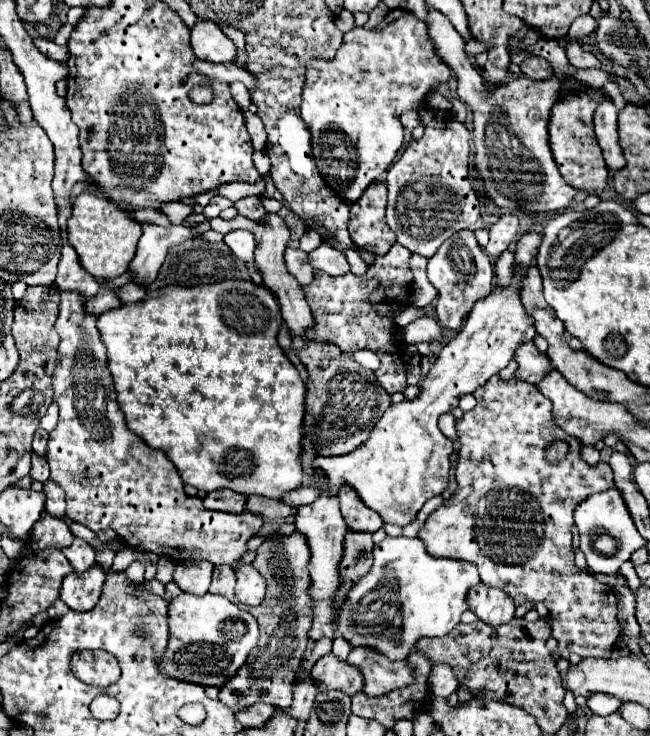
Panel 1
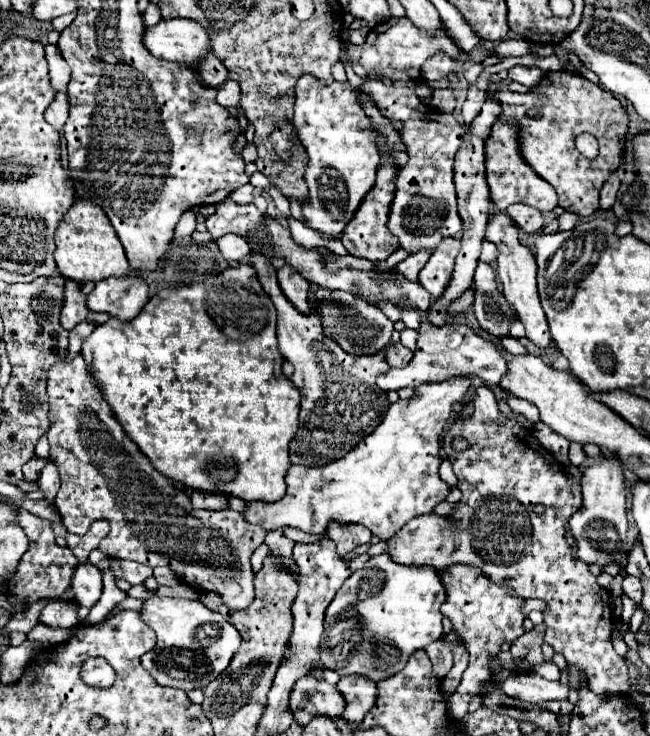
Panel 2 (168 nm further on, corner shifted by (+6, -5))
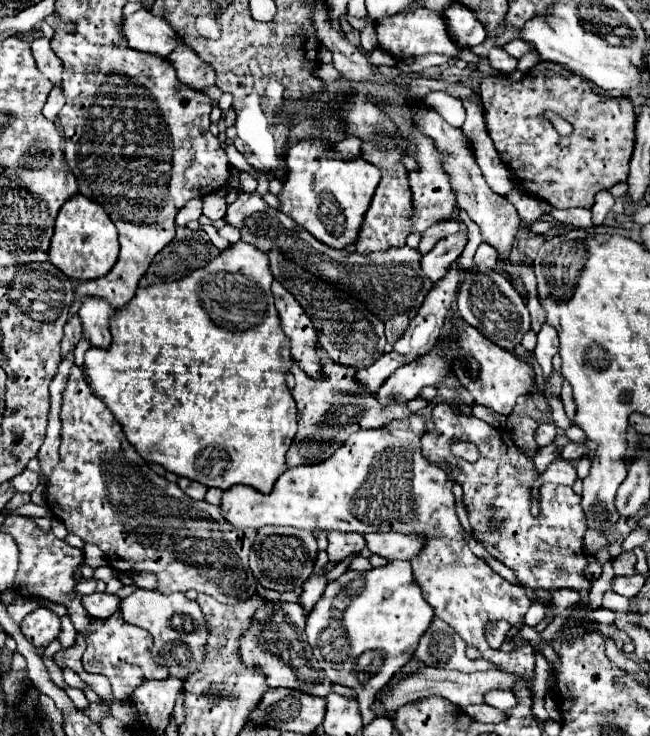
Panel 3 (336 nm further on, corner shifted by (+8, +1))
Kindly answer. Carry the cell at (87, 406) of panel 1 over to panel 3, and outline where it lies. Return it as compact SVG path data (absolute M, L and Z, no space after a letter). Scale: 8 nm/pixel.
M76 364L72 366L62 392L60 422L60 464L48 478L46 502L50 512L64 522L68 532L98 546L106 554L110 566L120 572L154 572L158 576L156 590L162 594L194 588L196 592L206 592L218 602L228 604L232 598L244 600L256 592L252 570L248 566L248 554L256 540L256 530L232 526L224 520L220 506L208 502L194 504L194 500L188 498L178 484L158 476L126 440L120 424L114 420L104 402L94 396L84 370Z

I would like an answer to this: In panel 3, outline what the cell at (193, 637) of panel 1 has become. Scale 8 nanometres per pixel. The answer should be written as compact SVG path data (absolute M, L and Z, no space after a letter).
M138 588L130 596L120 602L120 610L124 620L134 626L148 630L154 638L152 658L168 668L168 672L180 680L188 678L198 670L198 666L206 658L206 642L208 642L208 622L196 604L196 600L188 600L182 592L162 594L158 590Z

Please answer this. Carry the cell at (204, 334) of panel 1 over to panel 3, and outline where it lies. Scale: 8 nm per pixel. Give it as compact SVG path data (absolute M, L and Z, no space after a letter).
M236 242L236 246L230 246L226 252L218 254L210 264L204 268L194 270L192 274L184 276L176 282L164 282L164 284L152 284L148 288L138 288L136 296L128 306L112 318L112 344L110 348L96 348L90 346L86 350L84 358L84 372L88 376L88 382L94 390L94 394L104 400L104 404L112 410L118 424L124 428L124 434L128 442L136 448L136 452L144 460L152 460L160 466L164 466L168 472L174 472L178 476L196 480L204 486L216 486L222 490L228 490L236 484L246 484L262 494L268 494L274 488L276 478L288 468L286 466L286 452L290 448L290 442L296 434L296 402L286 386L284 374L290 370L292 356L290 356L290 342L288 336L282 332L280 316L274 306L274 298L270 292L274 276L270 272L270 260L264 252L260 252L256 246L248 242Z

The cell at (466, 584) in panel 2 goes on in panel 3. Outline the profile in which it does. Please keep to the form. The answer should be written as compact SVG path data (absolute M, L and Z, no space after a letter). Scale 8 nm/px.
M422 414L394 420L384 428L360 430L328 460L288 468L276 480L270 494L262 494L252 486L232 486L222 496L222 514L236 528L290 526L308 532L424 534L428 538L426 548L410 564L426 602L436 610L436 618L448 622L466 646L476 648L484 660L494 662L504 672L516 672L522 678L528 678L534 670L533 645L527 643L510 652L492 650L486 642L486 626L498 620L520 626L532 600L522 586L504 580L482 558L476 558L470 552L456 518L450 476L438 464L432 464L422 456L420 438L424 432L426 418Z

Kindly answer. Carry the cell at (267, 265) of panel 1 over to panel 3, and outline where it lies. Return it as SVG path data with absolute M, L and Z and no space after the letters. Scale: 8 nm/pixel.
M318 346L320 358L322 358L322 376L312 378L308 376L296 362L292 362L292 374L296 376L296 386L292 390L292 396L298 404L298 432L296 442L312 440L316 444L324 444L322 448L290 448L286 454L288 466L298 464L318 464L324 462L334 454L334 450L354 432L364 428L376 428L384 426L392 420L408 418L410 410L406 404L392 402L388 406L382 406L378 402L378 396L368 392L364 384L360 384L354 376L354 370L342 364L336 364L328 354Z

